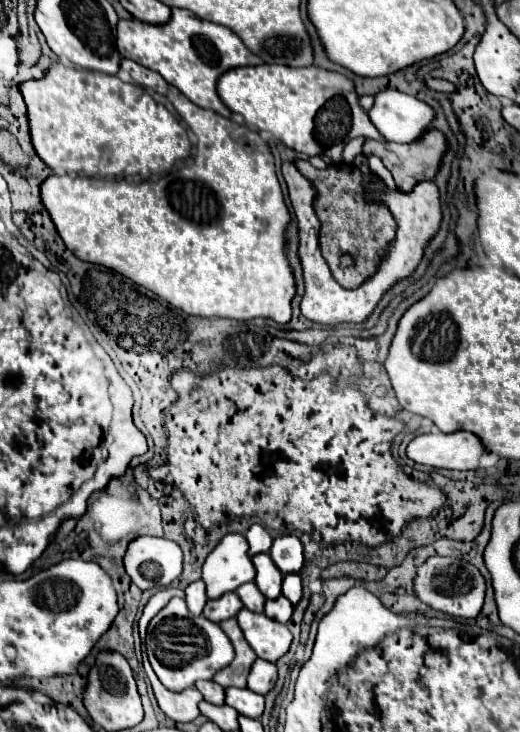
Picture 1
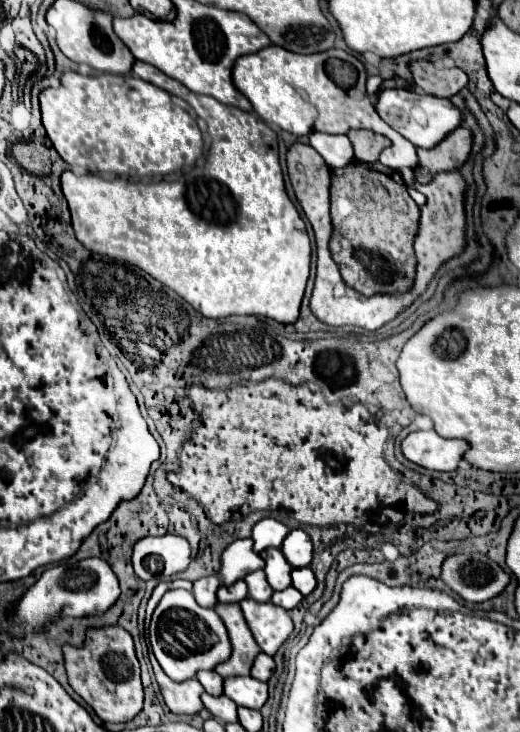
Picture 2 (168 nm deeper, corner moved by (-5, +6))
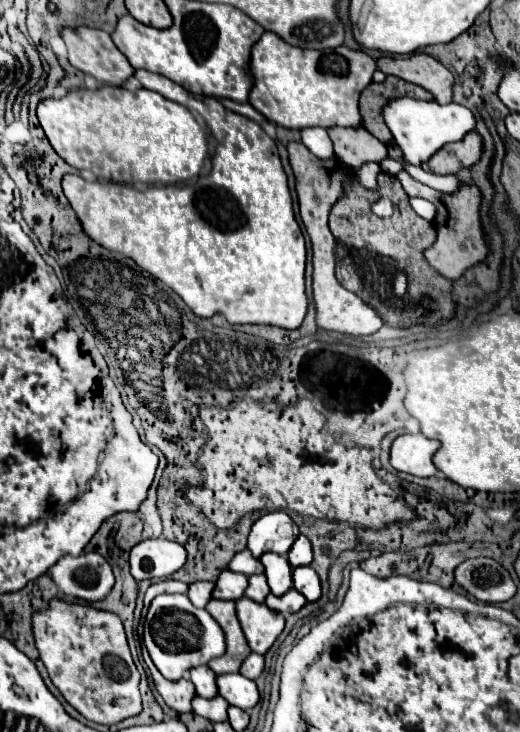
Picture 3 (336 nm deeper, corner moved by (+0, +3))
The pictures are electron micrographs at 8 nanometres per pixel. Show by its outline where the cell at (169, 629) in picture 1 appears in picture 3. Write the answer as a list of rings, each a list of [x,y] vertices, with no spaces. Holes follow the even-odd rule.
[[[162,594],[152,600],[144,622],[144,644],[152,662],[168,680],[180,680],[190,668],[204,666],[226,652],[224,632],[218,622],[206,610],[194,608],[186,594]]]

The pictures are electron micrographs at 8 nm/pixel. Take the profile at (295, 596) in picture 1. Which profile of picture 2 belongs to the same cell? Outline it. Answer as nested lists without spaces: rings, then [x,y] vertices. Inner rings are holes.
[[[309,567],[293,569],[291,575],[293,575],[293,587],[299,589],[303,595],[309,595],[315,589],[315,585],[317,585],[315,575],[313,575],[313,571]]]

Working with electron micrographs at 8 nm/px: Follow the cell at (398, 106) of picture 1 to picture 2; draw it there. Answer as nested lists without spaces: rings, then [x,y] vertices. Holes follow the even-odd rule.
[[[385,89],[379,95],[375,109],[387,125],[391,125],[395,131],[405,135],[415,147],[421,149],[431,149],[433,145],[437,145],[437,141],[441,141],[441,137],[445,139],[463,121],[461,111],[449,99],[429,97],[425,93],[407,91],[407,89]]]

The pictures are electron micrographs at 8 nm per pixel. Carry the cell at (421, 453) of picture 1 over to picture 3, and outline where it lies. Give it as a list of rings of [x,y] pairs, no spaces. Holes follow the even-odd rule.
[[[402,434],[394,440],[390,450],[390,464],[414,476],[434,476],[436,464],[432,460],[434,452],[440,450],[438,440],[430,440],[424,434]]]

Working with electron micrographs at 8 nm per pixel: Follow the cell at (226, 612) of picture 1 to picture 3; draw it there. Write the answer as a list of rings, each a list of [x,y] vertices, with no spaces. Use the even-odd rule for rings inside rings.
[[[224,570],[216,582],[212,596],[220,600],[238,600],[244,596],[246,586],[248,586],[248,578],[244,574]]]

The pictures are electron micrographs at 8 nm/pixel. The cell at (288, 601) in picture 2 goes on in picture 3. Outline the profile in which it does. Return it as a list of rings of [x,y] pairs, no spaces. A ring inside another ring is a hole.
[[[290,588],[284,596],[274,596],[274,594],[268,594],[266,596],[266,602],[264,602],[268,608],[276,610],[276,612],[298,612],[304,604],[306,604],[306,598],[296,590],[296,588]]]

